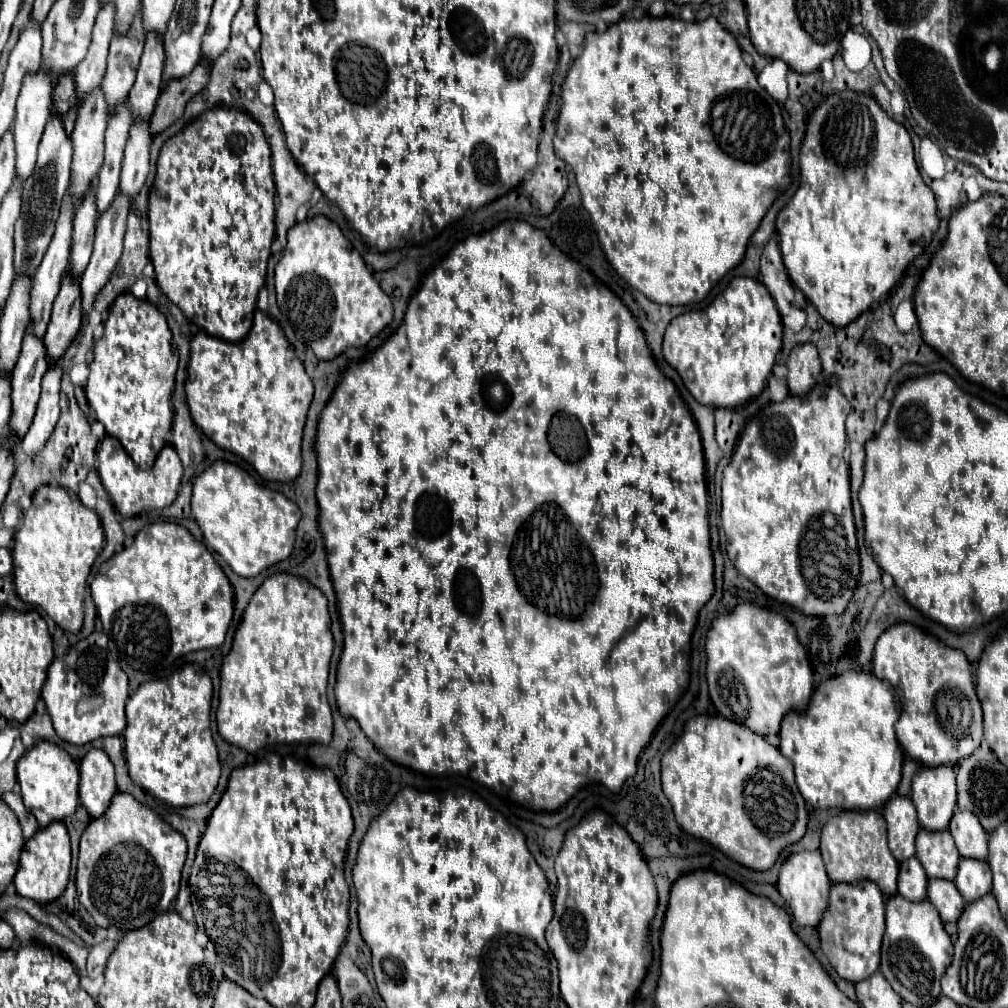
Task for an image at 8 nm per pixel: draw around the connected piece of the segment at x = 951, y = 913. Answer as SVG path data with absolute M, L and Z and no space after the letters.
M928 881L928 901L938 909L944 923L958 921L964 911L964 899L960 897L954 881Z

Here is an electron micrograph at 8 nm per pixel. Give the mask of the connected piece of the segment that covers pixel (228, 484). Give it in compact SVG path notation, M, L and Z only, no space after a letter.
M214 461L206 471L202 471L194 479L192 515L202 529L204 543L212 551L216 551L240 577L256 577L270 565L288 559L288 555L294 549L294 529L300 521L300 509L290 499L286 499L278 491L258 485L248 471L228 461Z

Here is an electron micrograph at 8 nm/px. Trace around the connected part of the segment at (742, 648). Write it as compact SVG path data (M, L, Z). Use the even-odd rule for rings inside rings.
M754 603L736 605L734 611L712 621L706 635L706 681L710 689L710 699L722 717L746 725L754 733L762 735L778 733L780 721L788 711L804 711L814 689L808 655L798 643L792 623L784 615Z

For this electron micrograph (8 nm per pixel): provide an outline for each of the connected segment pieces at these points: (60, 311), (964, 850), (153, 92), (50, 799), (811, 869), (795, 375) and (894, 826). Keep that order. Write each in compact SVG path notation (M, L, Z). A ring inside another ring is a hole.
M64 273L60 293L54 301L52 319L48 323L44 345L48 349L50 359L60 359L72 339L78 335L80 329L80 315L82 315L82 287L80 277L72 273Z
M956 811L950 821L950 833L962 857L970 859L986 859L988 835L984 833L978 817L968 811Z
M152 31L148 33L148 41L144 47L136 83L128 95L134 117L148 117L154 111L156 101L162 91L160 85L162 85L162 75L164 75L164 63L166 63L164 35L158 35Z
M38 741L32 749L28 749L18 765L18 783L22 787L22 799L28 811L36 817L40 827L50 825L52 821L62 821L64 817L72 815L78 805L78 765L74 759L60 749L54 743L48 741Z
M800 851L788 855L788 859L780 867L780 877L776 883L784 903L790 909L790 915L800 927L816 927L820 921L820 913L824 911L824 905L828 903L828 891L830 891L830 879L824 869L824 861L818 851Z
M802 343L796 345L786 361L788 367L788 389L790 393L806 393L816 385L816 379L820 377L820 359L818 349L814 343Z
M892 795L884 805L884 819L888 825L888 845L896 861L904 861L916 853L914 839L920 831L916 809L908 797Z

